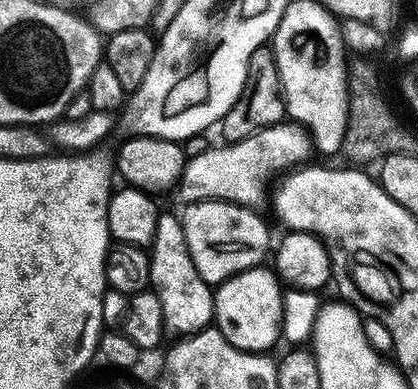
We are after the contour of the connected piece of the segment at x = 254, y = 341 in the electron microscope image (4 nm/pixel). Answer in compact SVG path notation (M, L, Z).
M269 267L249 268L217 285L213 323L232 346L245 352L269 353L282 336L283 297L283 285Z

